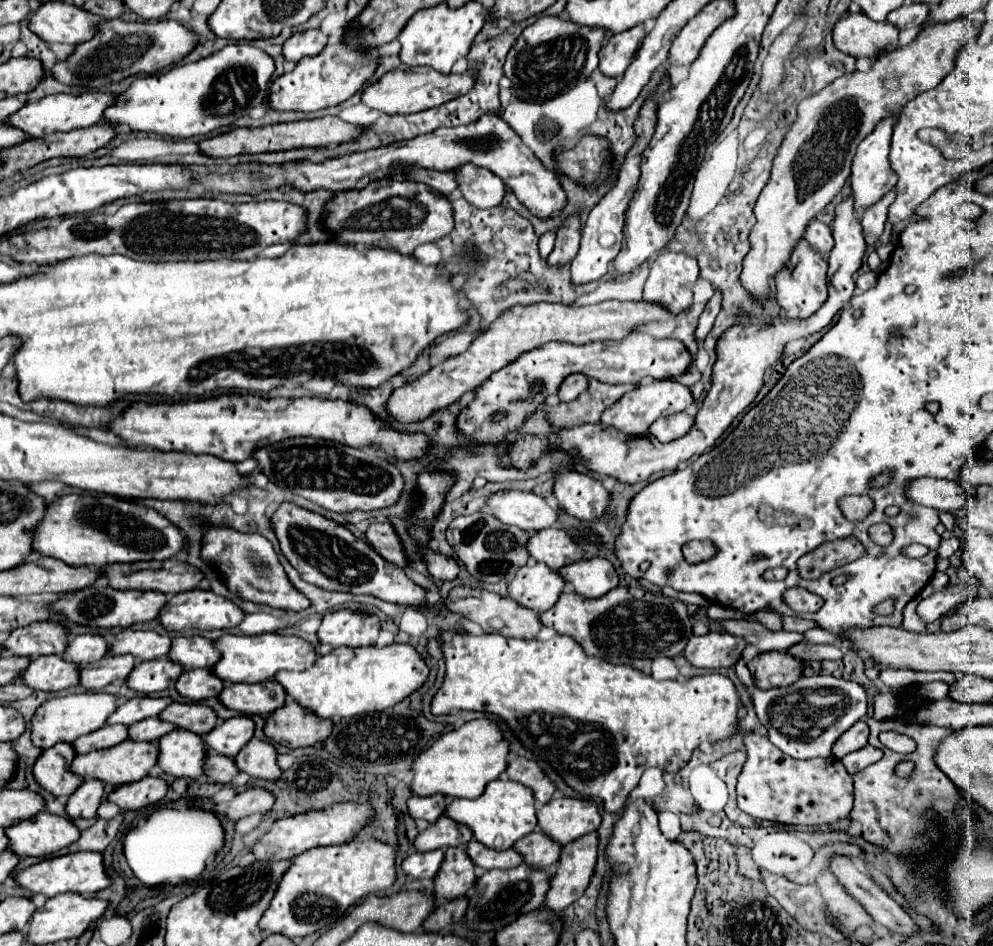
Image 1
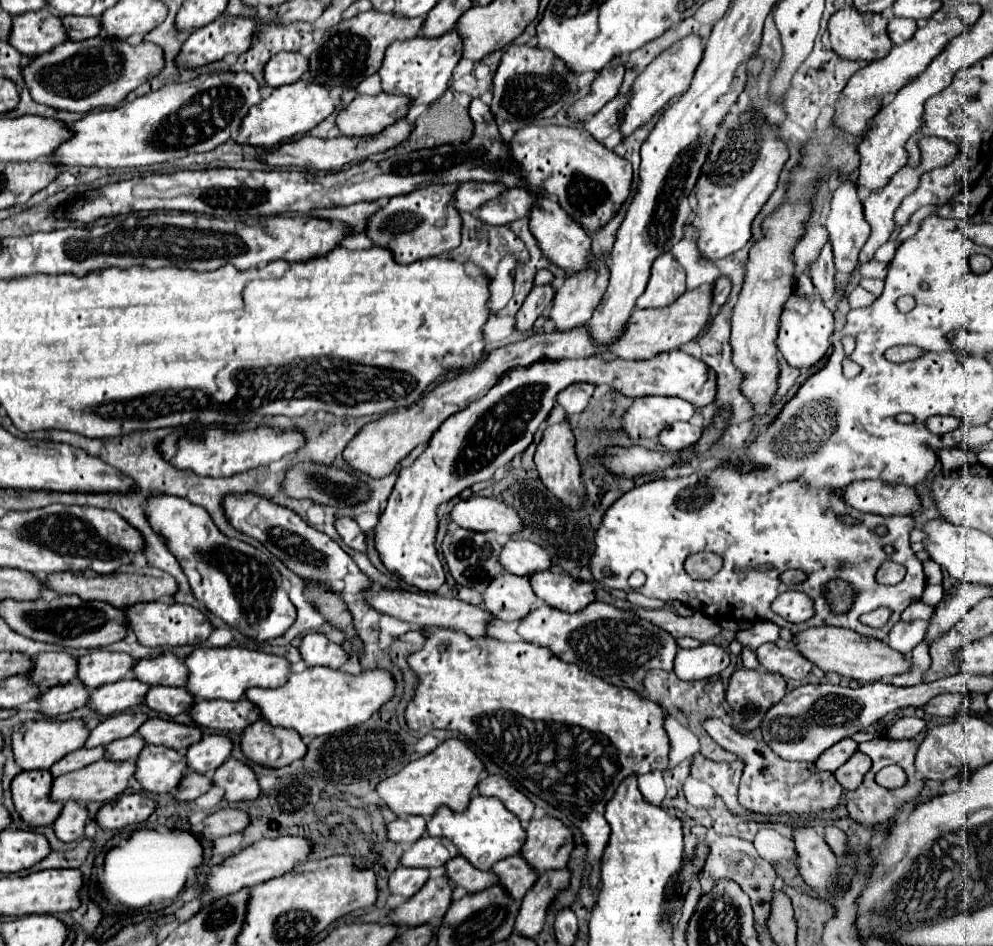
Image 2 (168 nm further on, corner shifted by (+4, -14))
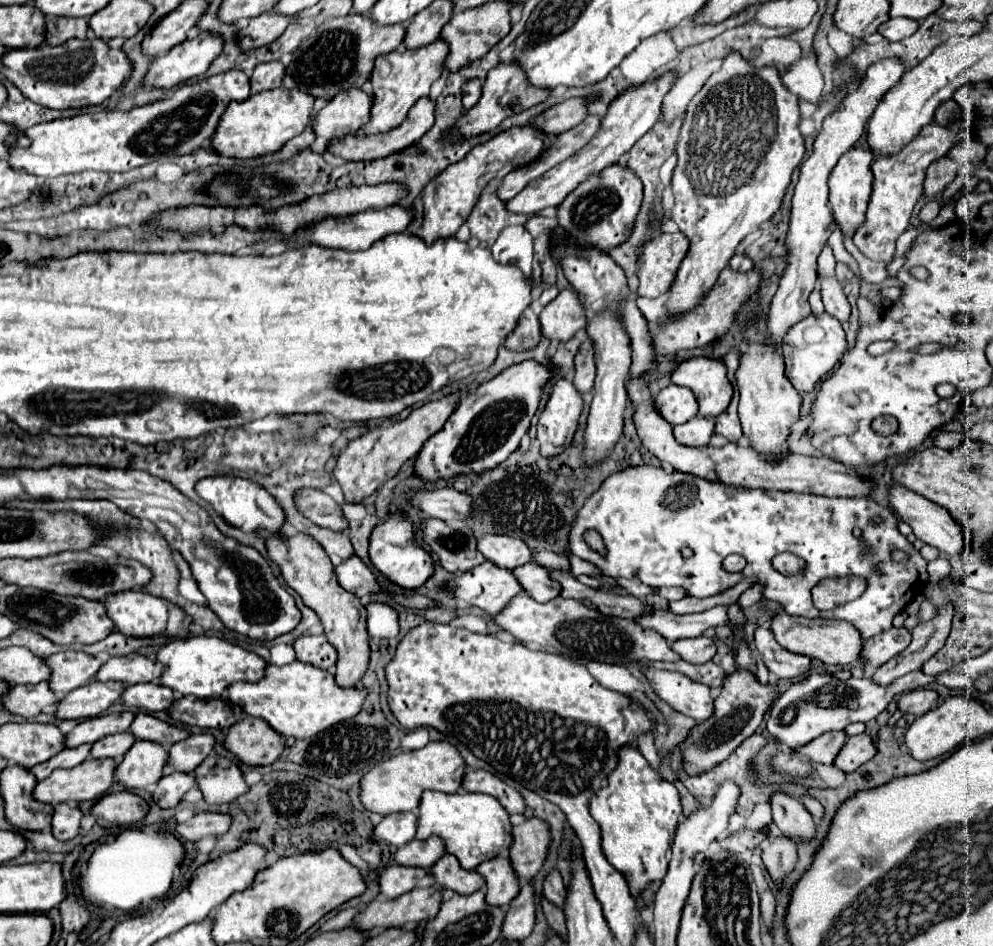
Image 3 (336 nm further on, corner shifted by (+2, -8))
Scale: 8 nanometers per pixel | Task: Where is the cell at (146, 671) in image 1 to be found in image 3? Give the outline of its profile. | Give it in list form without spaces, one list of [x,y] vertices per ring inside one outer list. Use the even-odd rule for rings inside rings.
[[[92,680],[86,686],[76,688],[74,692],[68,692],[58,702],[56,716],[58,718],[94,718],[94,716],[100,716],[102,712],[106,712],[112,704],[116,704],[120,700],[120,696],[122,696],[124,690],[126,690],[126,686],[118,684],[118,682],[106,682],[106,684],[102,684],[100,680]]]

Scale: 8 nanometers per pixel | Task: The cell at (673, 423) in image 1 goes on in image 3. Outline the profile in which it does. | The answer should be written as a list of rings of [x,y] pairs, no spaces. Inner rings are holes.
[[[694,416],[686,424],[674,426],[674,438],[684,446],[706,446],[712,432],[714,420],[704,416]]]

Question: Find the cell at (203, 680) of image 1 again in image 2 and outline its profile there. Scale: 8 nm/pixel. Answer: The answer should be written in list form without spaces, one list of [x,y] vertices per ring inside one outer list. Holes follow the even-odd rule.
[[[152,686],[144,696],[144,706],[154,712],[162,712],[168,716],[176,716],[188,712],[194,704],[194,698],[184,694],[184,688],[170,688],[170,686]]]

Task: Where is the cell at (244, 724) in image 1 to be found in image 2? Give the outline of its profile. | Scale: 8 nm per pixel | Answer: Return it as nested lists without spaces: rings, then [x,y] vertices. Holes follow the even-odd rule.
[[[210,734],[204,736],[200,742],[196,742],[194,746],[190,746],[184,758],[188,770],[204,776],[212,776],[214,770],[230,756],[230,752],[232,752],[230,738],[222,734]]]

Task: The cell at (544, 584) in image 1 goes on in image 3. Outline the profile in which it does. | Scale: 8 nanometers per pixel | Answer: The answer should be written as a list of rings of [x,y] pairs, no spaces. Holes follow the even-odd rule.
[[[484,562],[452,582],[456,600],[478,606],[486,614],[498,614],[514,596],[522,592],[512,570]]]

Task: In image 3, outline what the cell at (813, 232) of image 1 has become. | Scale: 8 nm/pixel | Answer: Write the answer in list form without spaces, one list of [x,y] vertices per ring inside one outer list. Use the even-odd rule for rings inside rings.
[[[824,246],[822,254],[818,256],[818,278],[822,286],[822,302],[826,306],[826,312],[838,318],[840,322],[850,318],[850,304],[846,300],[846,294],[842,290],[840,280],[836,278],[836,260],[832,256],[832,250]]]

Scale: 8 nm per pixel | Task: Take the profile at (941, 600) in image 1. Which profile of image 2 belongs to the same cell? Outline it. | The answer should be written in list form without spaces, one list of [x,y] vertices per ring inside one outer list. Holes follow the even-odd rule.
[[[914,620],[914,622],[898,622],[896,626],[892,626],[892,630],[888,632],[886,644],[900,652],[900,654],[908,654],[914,650],[916,644],[922,642],[924,638],[924,628],[928,628],[928,624],[924,620]]]

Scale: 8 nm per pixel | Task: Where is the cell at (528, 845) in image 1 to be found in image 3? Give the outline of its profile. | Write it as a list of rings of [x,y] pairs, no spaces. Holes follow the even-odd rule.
[[[496,856],[494,860],[482,862],[478,868],[478,874],[486,878],[486,902],[496,906],[508,906],[514,896],[520,892],[520,880],[514,876],[514,870],[510,868],[510,858]]]

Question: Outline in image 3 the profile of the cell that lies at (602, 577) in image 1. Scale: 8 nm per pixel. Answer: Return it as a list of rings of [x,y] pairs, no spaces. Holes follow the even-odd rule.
[[[528,562],[524,566],[514,568],[514,576],[522,584],[524,592],[528,592],[536,602],[550,602],[558,598],[558,584],[550,580],[550,570],[536,564]]]

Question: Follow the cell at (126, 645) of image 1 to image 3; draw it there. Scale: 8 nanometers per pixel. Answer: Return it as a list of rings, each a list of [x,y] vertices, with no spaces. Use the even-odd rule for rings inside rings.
[[[58,652],[46,658],[48,666],[52,668],[50,676],[50,688],[64,696],[66,692],[72,692],[74,688],[80,688],[82,684],[88,684],[94,680],[94,672],[102,666],[102,662],[96,656],[90,656],[86,652]]]

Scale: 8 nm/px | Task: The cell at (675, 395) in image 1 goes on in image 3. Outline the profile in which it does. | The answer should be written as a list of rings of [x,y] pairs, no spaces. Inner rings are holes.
[[[666,386],[655,400],[655,409],[670,424],[683,424],[698,412],[694,394],[684,386]]]

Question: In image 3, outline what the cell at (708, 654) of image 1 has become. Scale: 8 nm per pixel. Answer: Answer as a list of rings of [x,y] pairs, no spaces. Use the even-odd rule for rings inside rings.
[[[698,636],[698,638],[686,638],[686,640],[676,640],[672,648],[682,656],[682,660],[690,664],[706,664],[714,658],[716,654],[716,644],[712,638]]]

